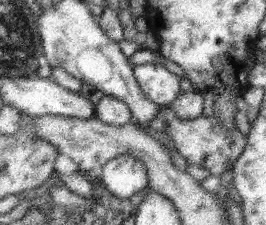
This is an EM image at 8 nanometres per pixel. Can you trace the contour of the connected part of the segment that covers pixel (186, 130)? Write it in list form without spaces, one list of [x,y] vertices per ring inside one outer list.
[[[169,106],[158,108],[160,108],[160,116],[165,119],[168,125],[164,132],[168,134],[170,140],[174,142],[176,150],[189,164],[200,164],[210,171],[210,175],[220,176],[238,160],[246,143],[244,135],[238,129],[234,129],[230,134],[223,129],[218,118],[214,116],[205,118],[201,115],[191,120],[183,120]]]

